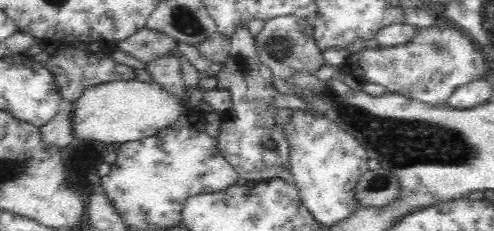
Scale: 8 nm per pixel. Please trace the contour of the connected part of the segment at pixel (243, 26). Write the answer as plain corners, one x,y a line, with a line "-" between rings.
240,23
229,36
229,61
217,73
217,88
228,89
232,98
232,109
222,119
221,132
216,138
219,154
242,179
261,181
278,178
291,181
289,147
284,125
274,124
273,113
277,110
268,110
267,107
278,92
270,85
271,69
260,62
248,23

